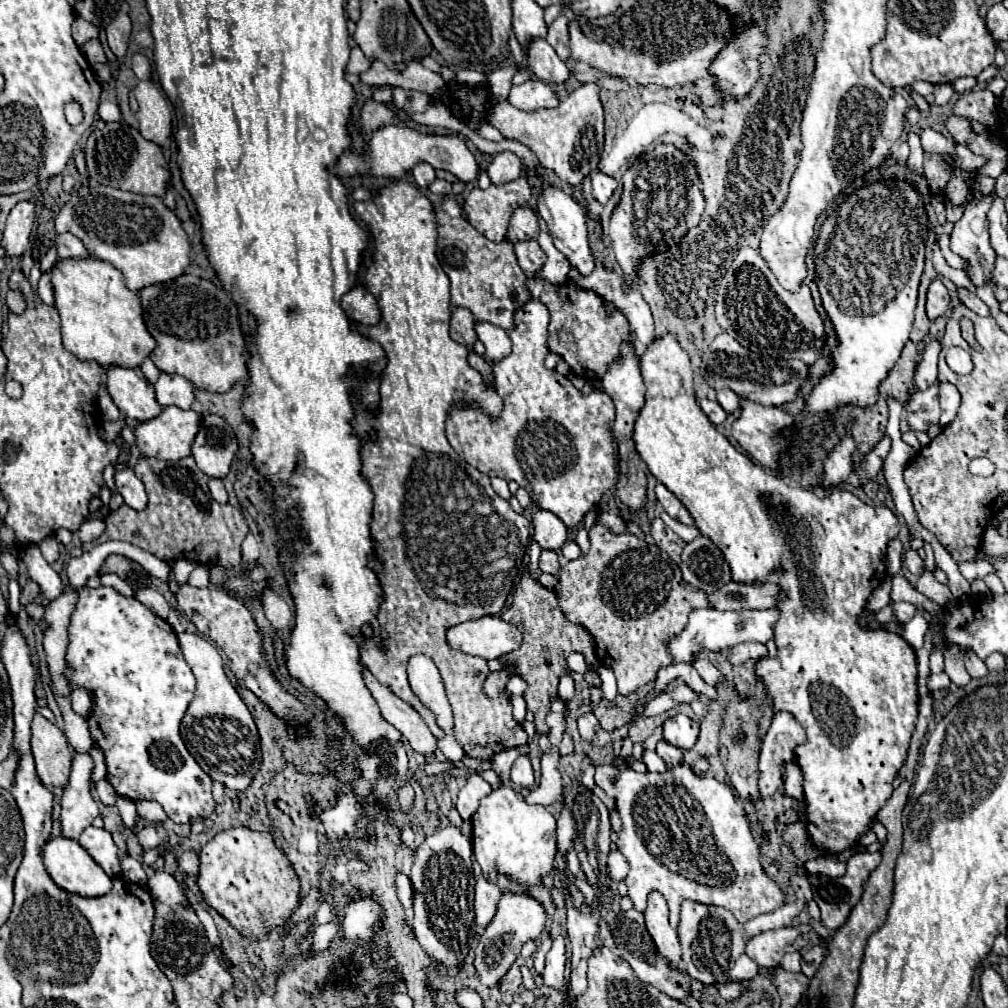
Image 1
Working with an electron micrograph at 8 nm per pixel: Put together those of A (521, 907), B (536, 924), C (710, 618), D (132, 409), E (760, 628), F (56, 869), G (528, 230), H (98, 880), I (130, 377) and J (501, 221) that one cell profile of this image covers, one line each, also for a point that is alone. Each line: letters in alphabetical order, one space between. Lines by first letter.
A B
C E
D I
F H
G
J

